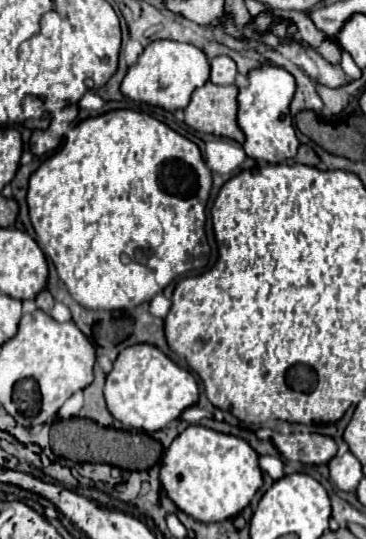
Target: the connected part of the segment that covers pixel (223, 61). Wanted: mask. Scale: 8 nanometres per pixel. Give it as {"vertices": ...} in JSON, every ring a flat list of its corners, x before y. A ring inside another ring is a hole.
{"vertices":[[215,57,211,59,211,83,215,85,233,85,237,77,237,67,231,57]]}

